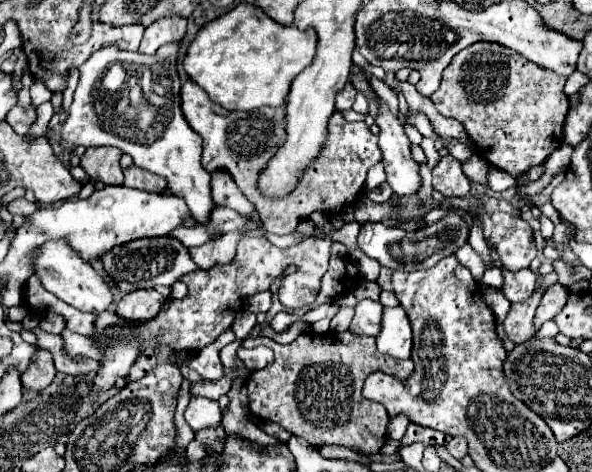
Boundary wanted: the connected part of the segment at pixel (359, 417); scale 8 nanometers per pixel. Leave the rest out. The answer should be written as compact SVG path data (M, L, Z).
M350 331L344 333L304 333L298 335L292 343L280 345L272 341L270 337L258 337L252 341L254 345L266 345L274 351L274 363L266 365L264 369L252 371L246 379L248 389L248 407L250 413L262 421L272 421L282 425L288 433L304 437L310 445L346 445L350 449L358 449L366 455L378 453L380 447L386 443L386 431L388 431L388 413L384 405L368 401L362 397L362 385L364 379L378 369L414 369L414 363L410 359L398 361L394 357L386 357L378 353L374 337L356 335Z

